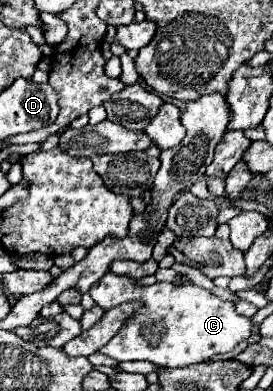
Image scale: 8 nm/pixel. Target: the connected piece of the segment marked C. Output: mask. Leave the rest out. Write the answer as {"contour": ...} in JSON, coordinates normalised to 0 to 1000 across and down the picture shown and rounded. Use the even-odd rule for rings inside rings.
{"contour":[[[399,693],[377,703],[363,724],[326,739],[341,770],[385,795],[458,775],[458,770],[524,770],[524,785],[487,795],[480,811],[451,821],[443,847],[370,893],[385,908],[429,923],[502,923],[531,918],[575,928],[590,939],[685,939],[714,928],[744,928],[751,918],[795,903],[853,898],[883,872],[919,862],[919,816],[868,806],[861,780],[846,770],[817,770],[788,760],[773,744],[722,734],[707,724],[685,729],[626,729],[626,724],[560,724],[560,729],[502,729],[487,708],[429,703]]]}

